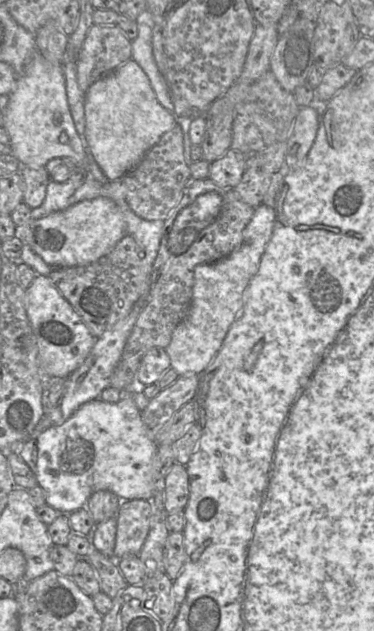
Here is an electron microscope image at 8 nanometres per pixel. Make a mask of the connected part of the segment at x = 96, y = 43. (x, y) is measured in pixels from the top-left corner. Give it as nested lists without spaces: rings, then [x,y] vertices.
[[[93,24],[76,61],[80,90],[85,93],[99,78],[131,59],[131,42],[118,26]]]

